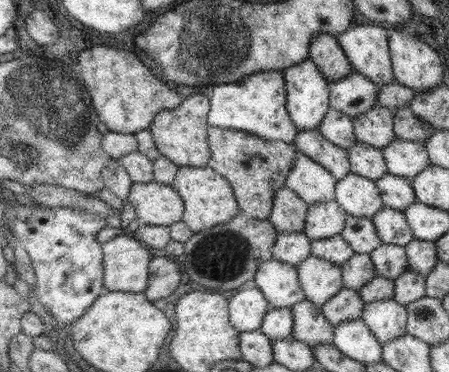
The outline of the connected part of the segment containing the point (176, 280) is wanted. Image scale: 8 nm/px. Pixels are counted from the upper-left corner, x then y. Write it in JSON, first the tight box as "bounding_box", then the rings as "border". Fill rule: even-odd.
{"bounding_box":[145,256,180,300],"border":[[[155,256],[150,261],[150,277],[145,297],[150,300],[170,296],[180,284],[180,270],[168,257]]]}

